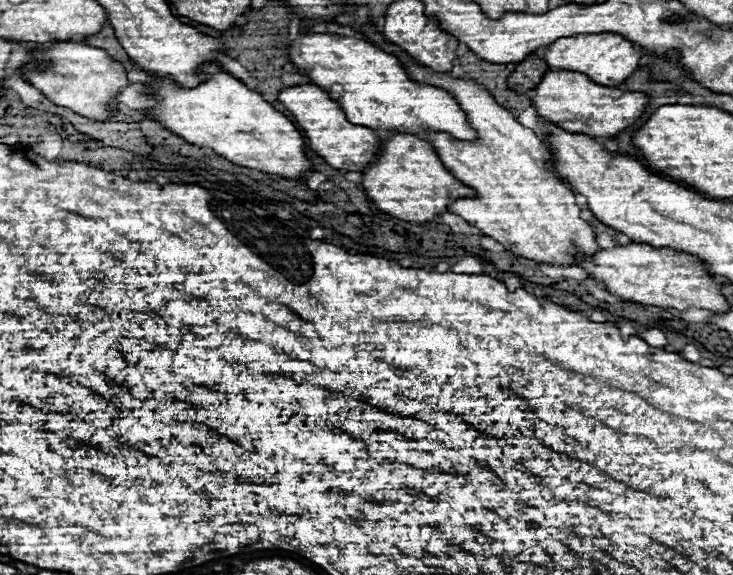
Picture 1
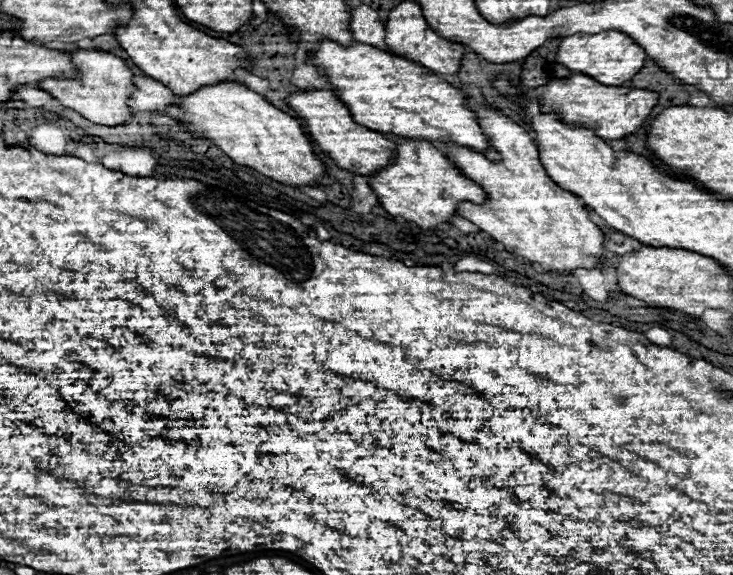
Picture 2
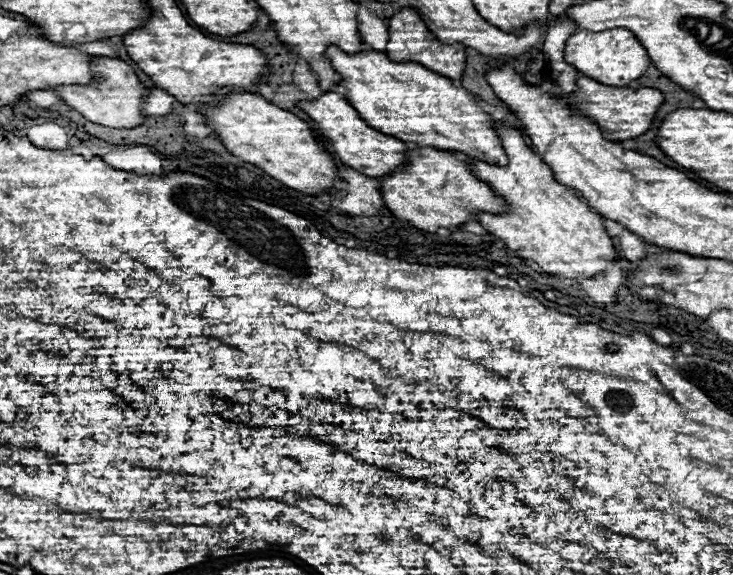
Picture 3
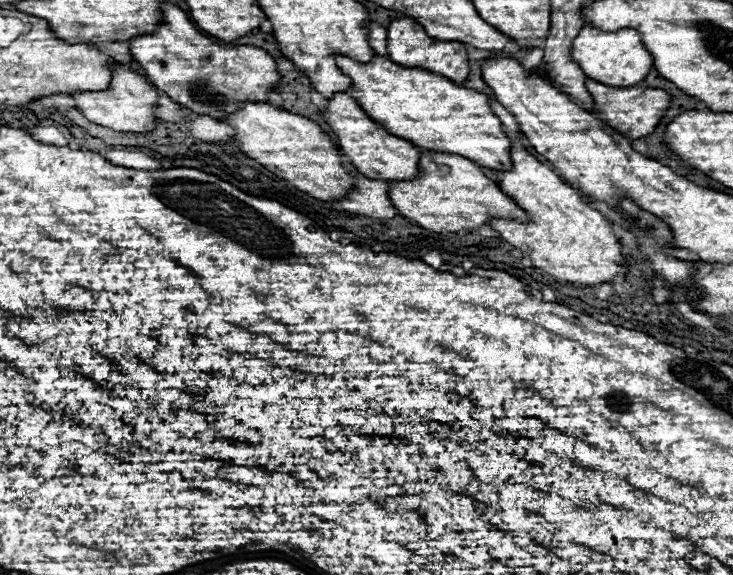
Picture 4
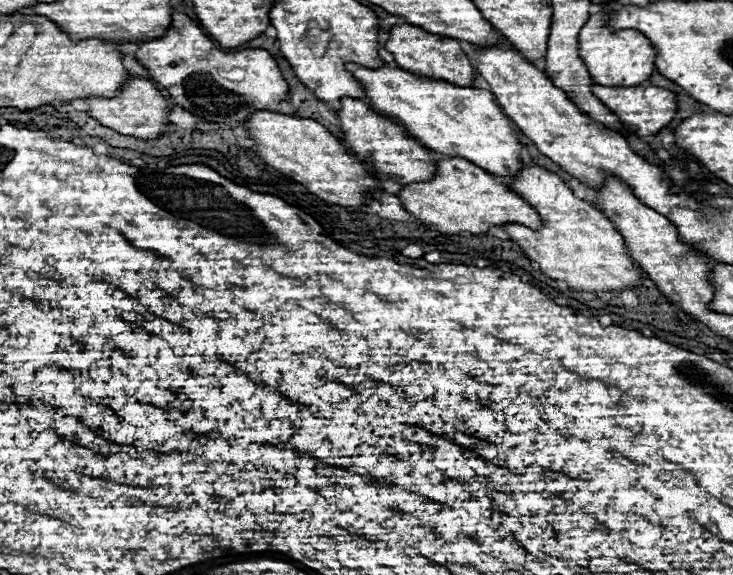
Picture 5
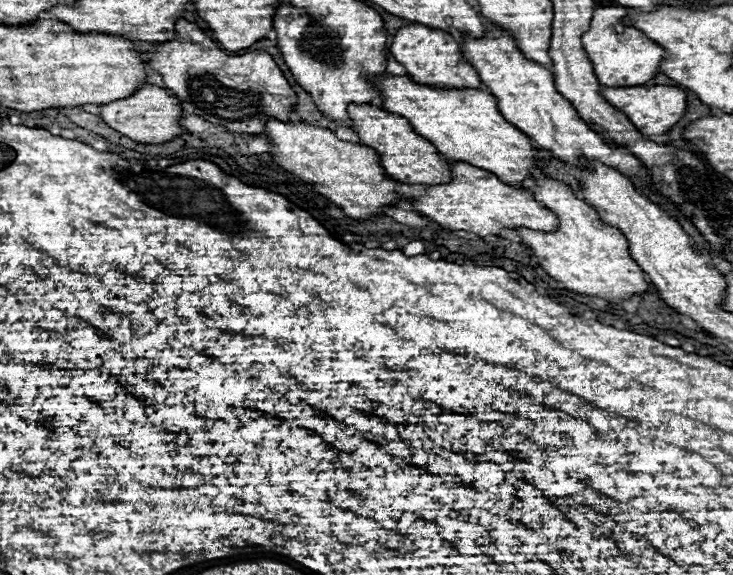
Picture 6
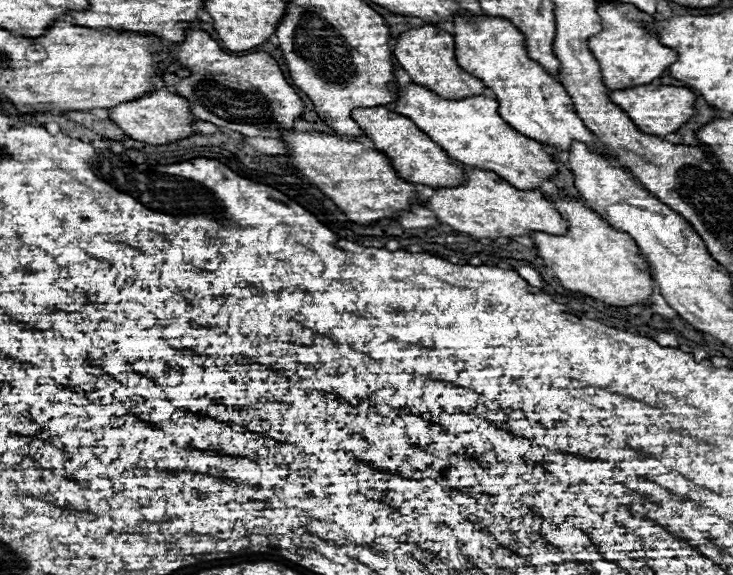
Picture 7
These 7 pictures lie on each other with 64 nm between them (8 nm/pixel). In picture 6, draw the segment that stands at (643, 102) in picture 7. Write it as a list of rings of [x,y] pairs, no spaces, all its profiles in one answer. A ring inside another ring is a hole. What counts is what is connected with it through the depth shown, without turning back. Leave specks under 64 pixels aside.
[[[630,86],[630,88],[600,88],[600,94],[620,112],[624,112],[636,130],[644,136],[668,132],[682,116],[686,108],[686,92],[672,86]]]

